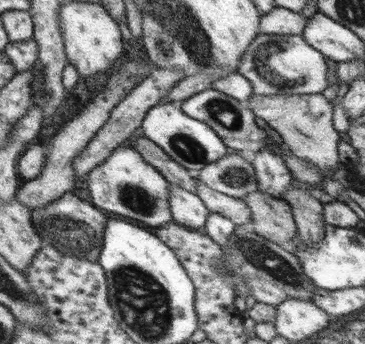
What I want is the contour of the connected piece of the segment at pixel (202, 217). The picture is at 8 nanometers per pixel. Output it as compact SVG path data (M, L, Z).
M169 183L169 207L173 213L173 220L177 223L195 231L203 231L210 212L199 199L199 195Z

